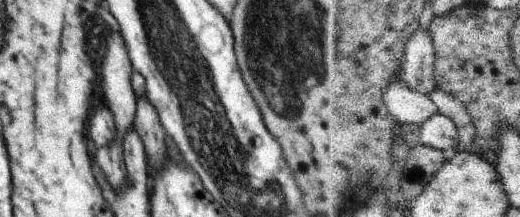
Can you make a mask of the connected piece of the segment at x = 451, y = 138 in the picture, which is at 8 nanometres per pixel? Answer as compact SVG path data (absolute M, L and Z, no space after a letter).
M435 115L423 125L420 144L444 150L451 155L458 152L461 146L461 129L450 117Z

